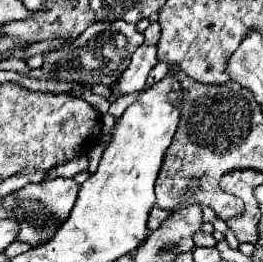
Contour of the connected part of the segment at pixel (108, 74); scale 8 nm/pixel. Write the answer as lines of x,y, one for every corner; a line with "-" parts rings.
125,20
95,22
75,42
63,46
61,50
43,54
45,58
43,70
51,70
55,68
55,64
59,64
59,76
65,82
83,82
87,86
91,84
111,86
121,76
123,68
127,68
135,48
139,48
141,42
143,42
143,34
137,32
135,24
129,24

